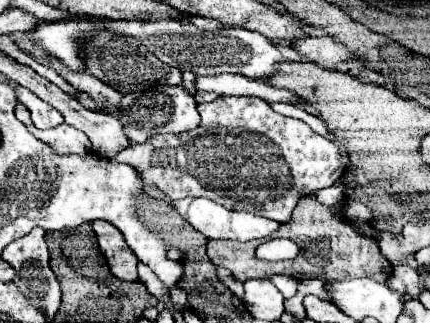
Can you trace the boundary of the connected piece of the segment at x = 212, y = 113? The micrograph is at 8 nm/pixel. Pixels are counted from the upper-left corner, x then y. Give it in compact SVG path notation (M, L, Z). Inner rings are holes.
M218 98L214 102L198 104L198 112L202 116L202 122L194 132L180 136L154 134L142 144L130 144L126 150L112 156L110 160L132 166L146 184L160 188L170 198L206 196L226 206L228 210L252 212L280 224L290 222L292 210L302 196L332 186L336 178L346 172L348 160L332 142L316 134L306 122L276 114L270 104L260 98ZM254 138L270 138L268 154L262 154L254 148Z

